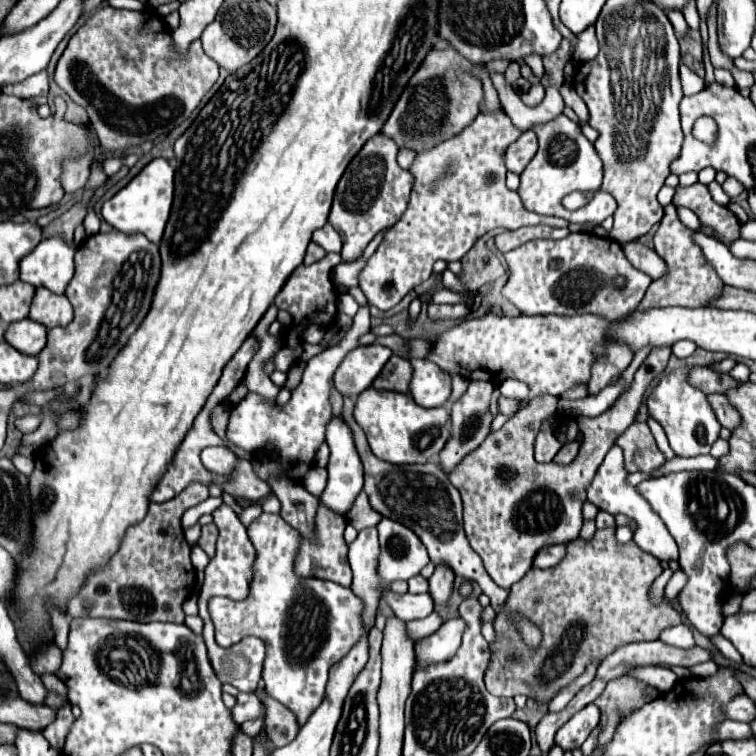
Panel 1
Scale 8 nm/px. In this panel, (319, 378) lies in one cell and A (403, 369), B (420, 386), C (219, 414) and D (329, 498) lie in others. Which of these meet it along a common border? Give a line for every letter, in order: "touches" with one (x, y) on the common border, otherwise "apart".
A: apart
B: apart
C: touches (228, 422)
D: touches (325, 429)

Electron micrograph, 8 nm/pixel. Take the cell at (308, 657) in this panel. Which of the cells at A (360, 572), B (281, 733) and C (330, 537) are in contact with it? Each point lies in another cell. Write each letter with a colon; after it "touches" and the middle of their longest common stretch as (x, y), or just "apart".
A: touches (363, 604)
B: touches (283, 704)
C: touches (313, 577)

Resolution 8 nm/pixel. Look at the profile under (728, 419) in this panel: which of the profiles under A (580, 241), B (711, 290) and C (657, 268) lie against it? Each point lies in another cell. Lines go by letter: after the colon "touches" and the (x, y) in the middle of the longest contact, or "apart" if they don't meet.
A: apart
B: apart
C: apart

